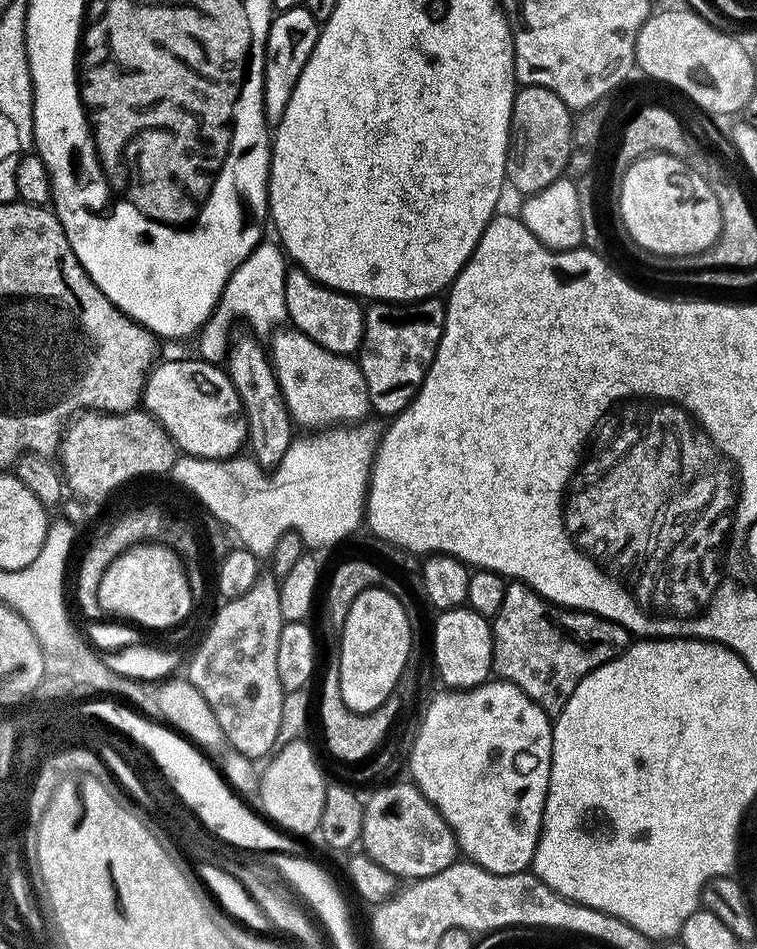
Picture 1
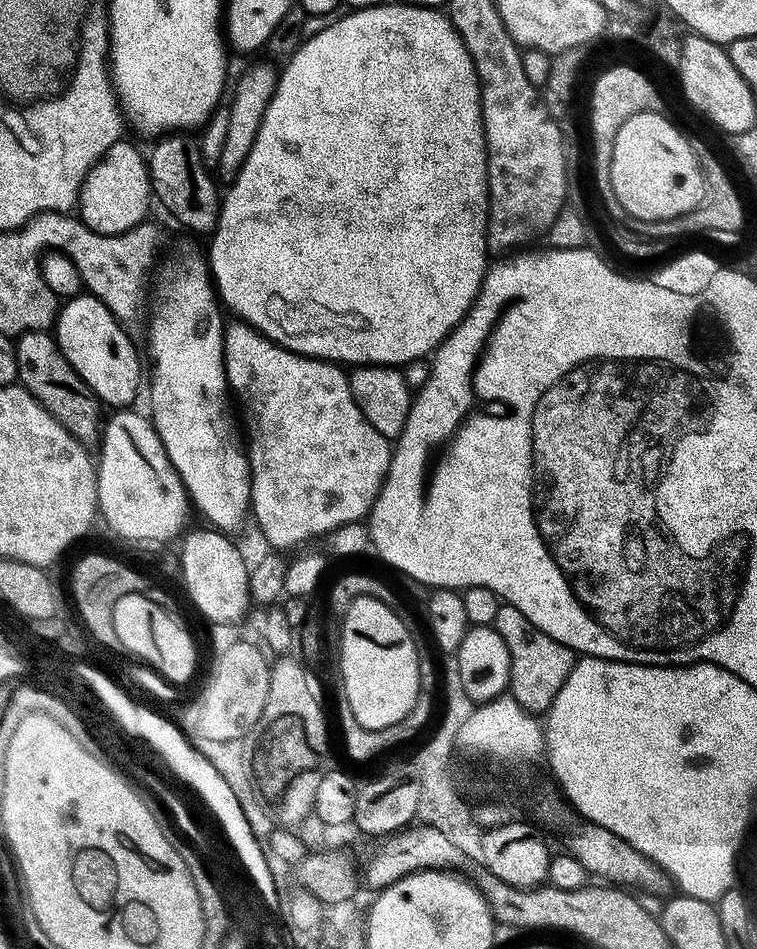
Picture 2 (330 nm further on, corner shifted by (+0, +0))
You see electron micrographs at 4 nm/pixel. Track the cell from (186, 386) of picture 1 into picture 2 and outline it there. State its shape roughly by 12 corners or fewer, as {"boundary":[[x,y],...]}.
{"boundary":[[99,295],[59,305],[56,346],[101,405],[136,400],[140,356]]}

